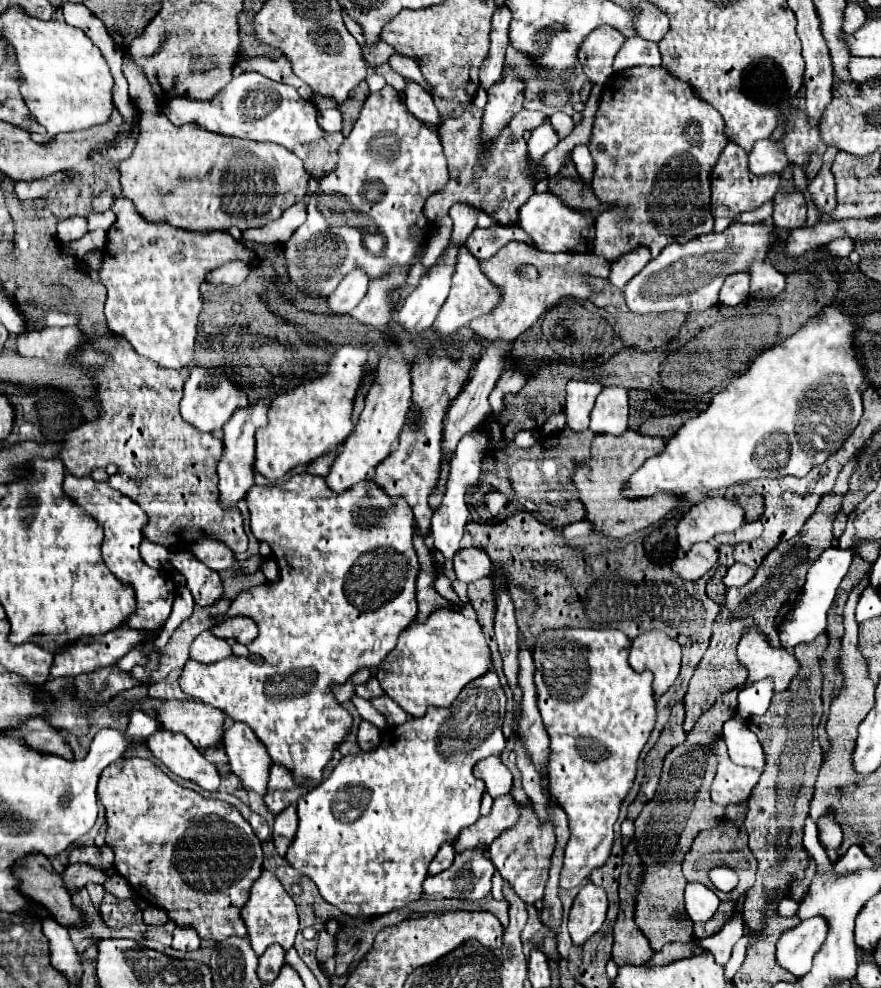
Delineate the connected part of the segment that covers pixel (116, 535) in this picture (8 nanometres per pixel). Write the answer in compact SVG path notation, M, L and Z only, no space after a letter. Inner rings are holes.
M67 474L63 482L63 489L67 490L67 494L71 494L71 498L81 508L89 510L103 524L105 540L103 540L101 550L103 550L105 564L119 580L129 582L135 588L137 610L135 614L131 614L127 624L139 630L159 630L171 614L171 606L175 600L175 584L173 580L169 580L169 576L163 576L163 570L155 570L141 560L139 544L143 540L141 528L147 524L145 512L139 508L139 504L135 504L131 498L127 498L119 490L111 488L105 482L95 482L91 477L77 478L72 474ZM111 499L115 502L109 502Z

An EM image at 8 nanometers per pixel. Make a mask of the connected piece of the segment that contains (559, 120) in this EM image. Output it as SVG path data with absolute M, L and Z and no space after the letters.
M555 112L553 116L551 116L551 122L553 122L553 126L555 126L555 130L557 130L557 134L561 136L561 138L565 138L571 130L573 130L573 120L565 114L565 112Z

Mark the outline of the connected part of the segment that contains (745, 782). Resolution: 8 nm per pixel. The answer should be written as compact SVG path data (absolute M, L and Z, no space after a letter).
M717 740L715 750L719 756L719 766L717 766L713 786L711 786L713 802L727 806L729 802L747 800L751 796L753 786L759 780L757 770L753 770L749 766L737 766L735 762L731 762L723 740Z

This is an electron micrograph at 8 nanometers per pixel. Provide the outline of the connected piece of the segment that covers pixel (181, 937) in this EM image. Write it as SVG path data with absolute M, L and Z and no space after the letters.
M175 926L173 930L173 942L171 942L171 948L175 950L197 950L201 944L201 938L197 936L197 932L193 928L181 928L181 926Z

